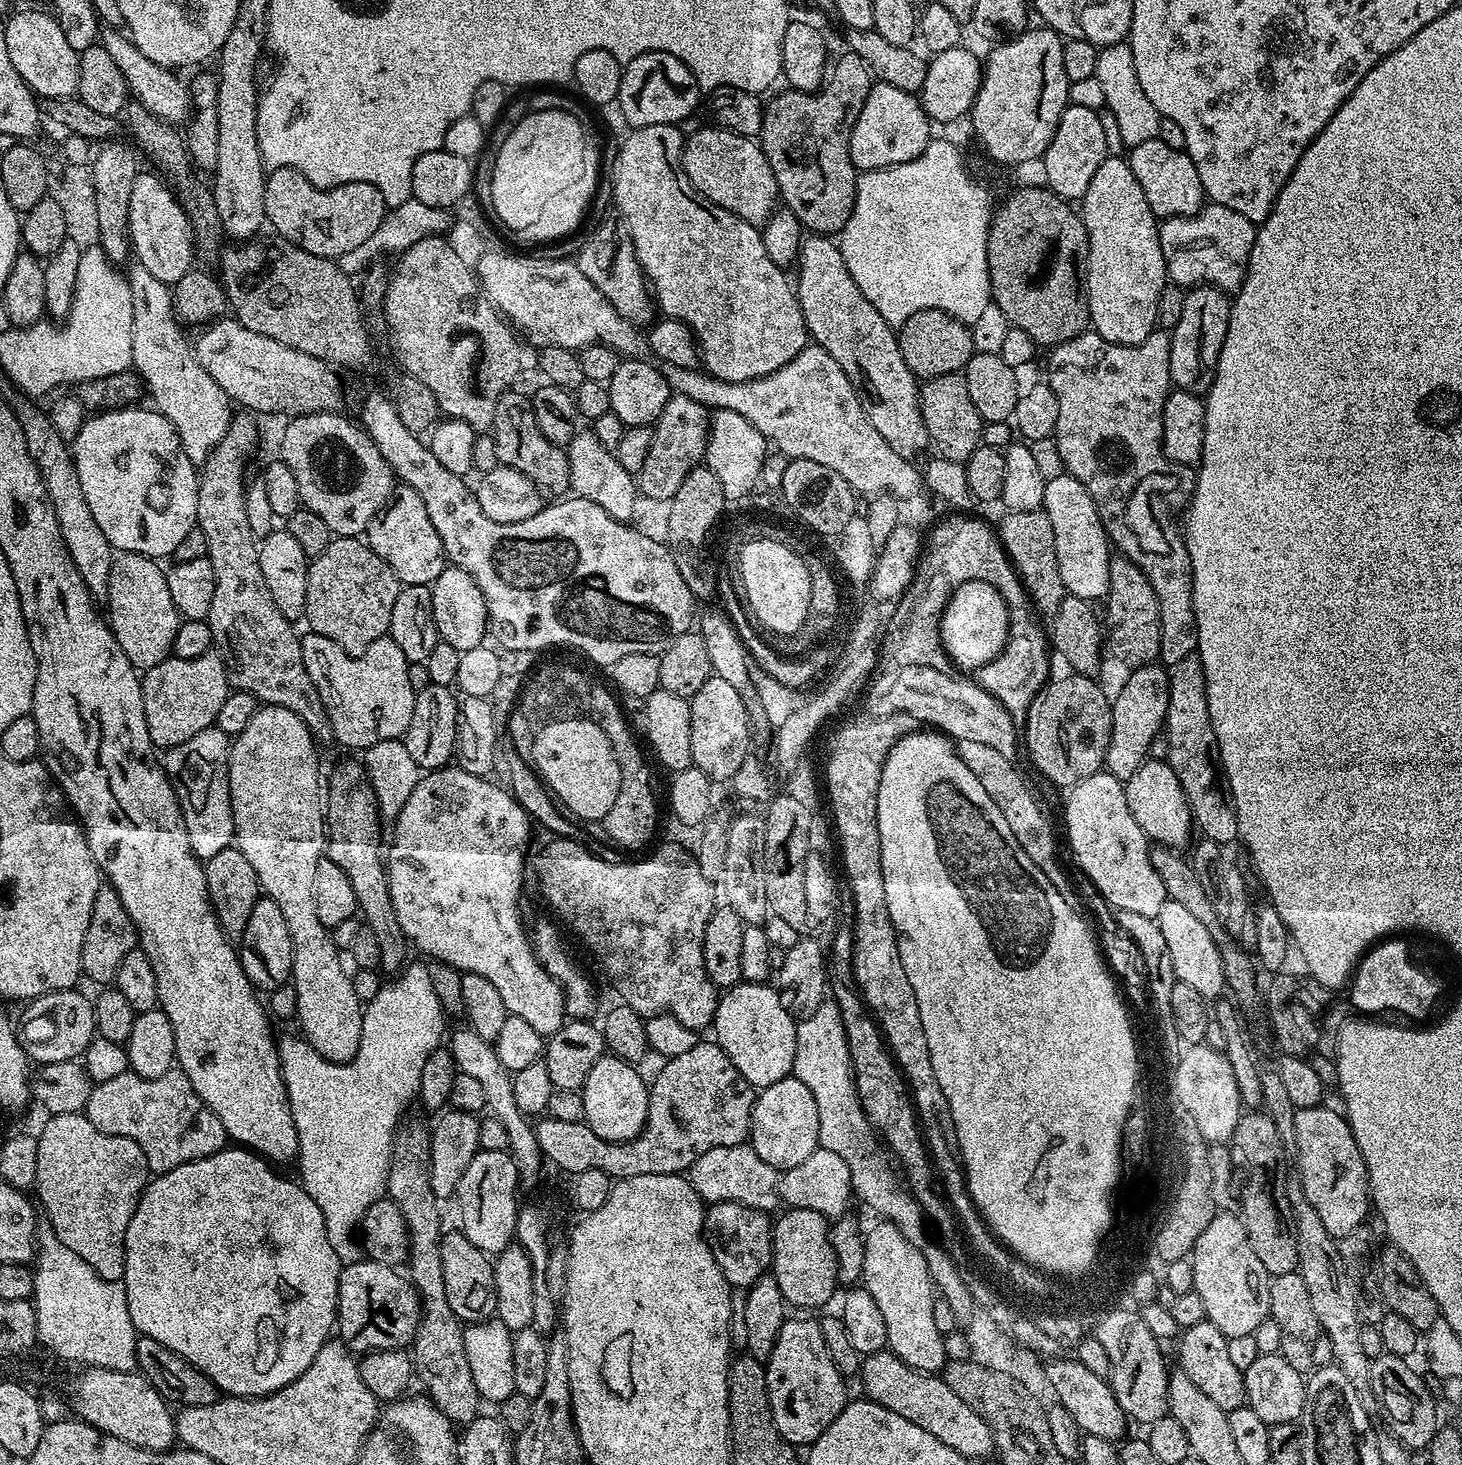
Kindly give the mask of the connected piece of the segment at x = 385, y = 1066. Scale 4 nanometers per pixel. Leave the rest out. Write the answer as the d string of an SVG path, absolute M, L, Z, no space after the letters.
M424 962L409 963L403 972L381 986L377 996L363 1005L363 1010L358 1054L348 1064L323 1060L314 1046L310 1046L299 1035L281 1035L278 1040L280 1069L290 1102L290 1114L298 1130L298 1180L306 1194L310 1194L310 1198L318 1202L318 1210L322 1210L322 1218L326 1222L326 1238L330 1238L330 1246L334 1246L334 1254L338 1254L341 1265L355 1264L361 1259L362 1248L358 1243L361 1220L370 1206L385 1199L392 1140L396 1137L397 1127L402 1120L400 1115L411 1100L417 1099L422 1066L426 1066L426 1058L430 1058L430 1054L441 1047L443 1040L440 1039L444 1036L446 1023L444 1007L438 1002L438 994L434 994L428 965Z

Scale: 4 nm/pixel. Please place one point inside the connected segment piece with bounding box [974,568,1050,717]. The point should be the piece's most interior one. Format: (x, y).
(1018, 673)

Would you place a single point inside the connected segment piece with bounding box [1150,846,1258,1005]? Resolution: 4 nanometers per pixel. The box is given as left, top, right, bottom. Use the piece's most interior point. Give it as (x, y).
(1182, 885)

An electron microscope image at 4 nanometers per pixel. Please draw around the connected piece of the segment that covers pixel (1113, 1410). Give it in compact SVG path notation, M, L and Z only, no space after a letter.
M1071 1358L1071 1360L1060 1359L1053 1359L1051 1361L1053 1364L1045 1363L1042 1368L1042 1376L1048 1379L1053 1394L1057 1396L1055 1399L1058 1404L1070 1412L1081 1433L1106 1438L1113 1442L1119 1441L1125 1435L1123 1432L1126 1417L1124 1411L1118 1406L1107 1379L1088 1370L1076 1358Z

